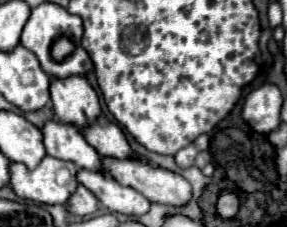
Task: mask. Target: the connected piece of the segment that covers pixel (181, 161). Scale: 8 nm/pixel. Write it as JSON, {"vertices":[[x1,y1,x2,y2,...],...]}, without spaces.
{"vertices":[[189,144,189,146,181,148,181,150,175,154,175,162,177,162,177,166,181,166,181,168,189,168,189,166,193,166,195,156,197,156,197,146,195,146,195,144]]}

